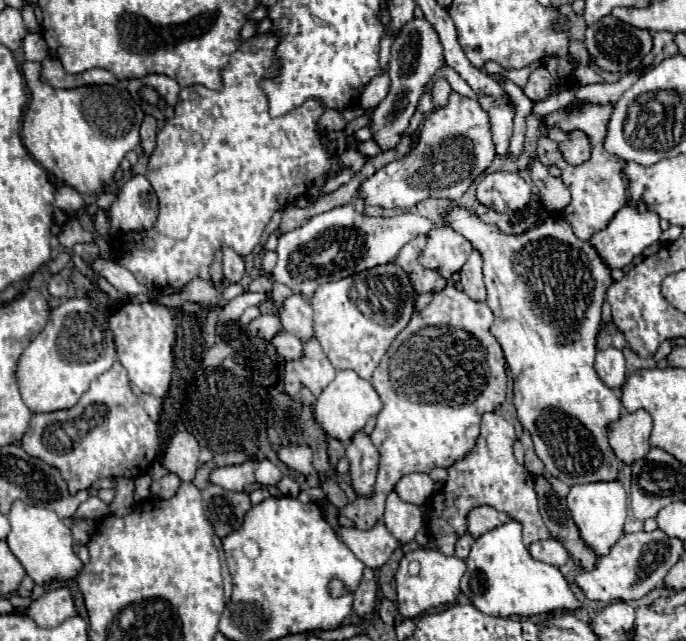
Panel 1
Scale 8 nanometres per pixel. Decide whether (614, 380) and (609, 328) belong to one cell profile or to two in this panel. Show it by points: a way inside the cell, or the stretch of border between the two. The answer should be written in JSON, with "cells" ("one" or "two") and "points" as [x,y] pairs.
{"cells":"two","points":[[597,350],[608,349],[608,347],[615,347],[616,349],[619,349],[619,351],[624,352]]}

